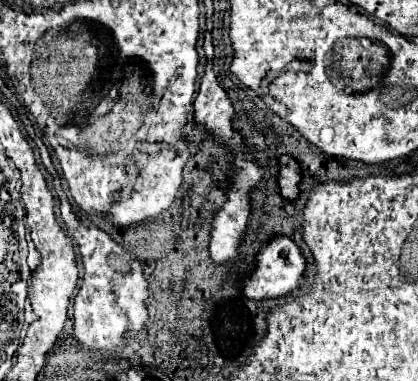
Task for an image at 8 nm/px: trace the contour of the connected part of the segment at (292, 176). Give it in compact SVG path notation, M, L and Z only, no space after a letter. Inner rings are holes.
M290 155L278 157L280 173L278 173L278 189L280 195L288 201L294 201L298 197L298 183L300 183L300 165Z

